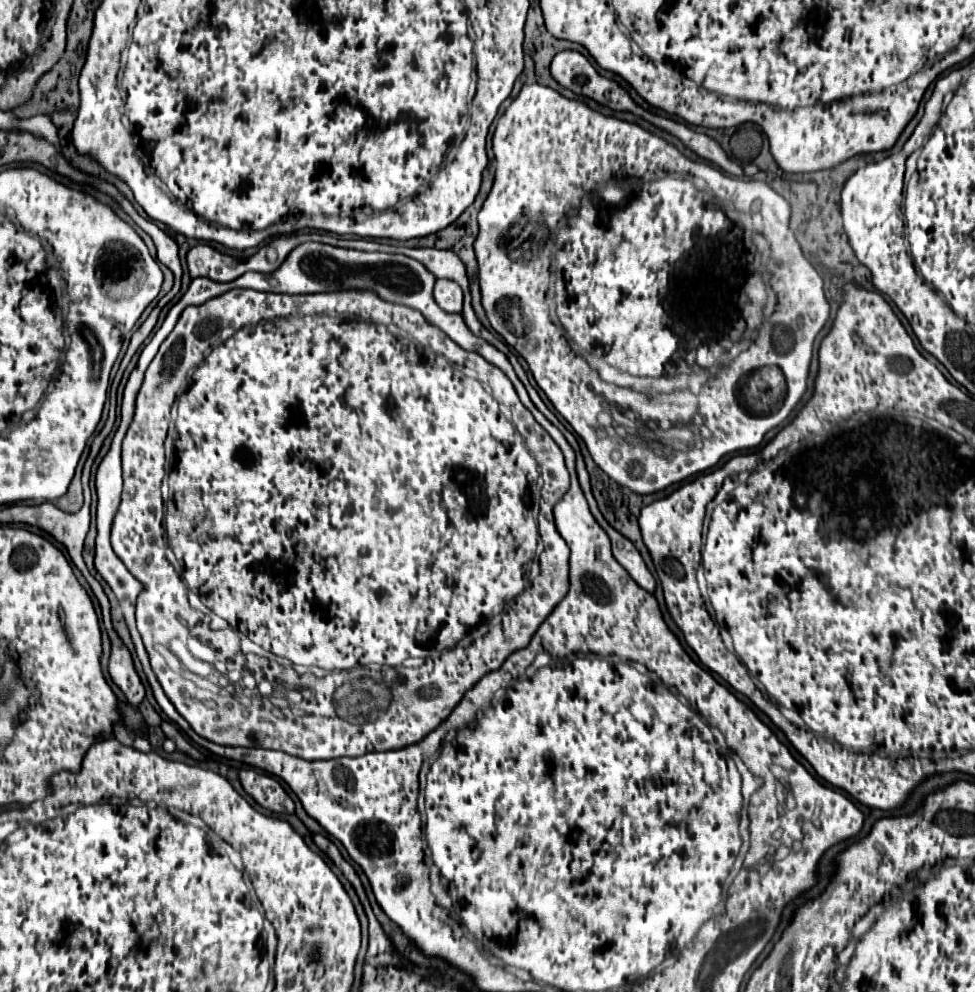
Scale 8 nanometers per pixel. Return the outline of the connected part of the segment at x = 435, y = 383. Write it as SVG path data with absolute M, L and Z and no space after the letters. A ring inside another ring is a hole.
M231 289L231 291L219 295L219 297L211 299L211 301L205 301L203 305L191 305L191 307L187 307L187 309L181 313L175 329L173 329L171 335L169 335L169 339L165 339L165 343L161 345L161 351L155 355L153 363L149 365L149 369L147 369L147 373L145 373L145 381L143 381L141 391L139 391L139 395L137 395L135 417L133 417L133 421L131 421L131 425L129 425L129 431L127 431L127 435L125 435L125 439L123 439L123 481L125 481L125 491L123 491L121 507L119 507L119 511L117 511L115 519L113 519L111 545L113 545L113 551L117 553L117 557L125 563L125 567L133 573L133 577L137 577L137 579L141 581L141 585L143 585L143 593L137 597L137 629L139 629L139 633L141 633L141 637L143 637L143 643L145 643L145 649L147 649L147 653L149 653L151 667L153 667L153 671L155 671L155 675L157 675L163 691L167 693L169 701L171 701L171 703L175 705L175 709L185 717L185 721L193 727L193 731L195 731L197 735L201 735L201 737L205 737L205 739L209 739L209 741L213 741L213 743L219 743L219 745L277 749L277 751L285 751L285 753L289 753L289 755L295 755L295 757L301 757L301 759L307 759L307 761L317 761L317 759L337 759L337 757L345 757L345 755L347 755L347 757L359 757L359 755L365 755L365 753L369 753L369 751L401 749L401 747L405 747L405 745L417 743L417 741L421 741L429 731L433 731L441 721L445 721L445 719L449 717L449 713L455 709L455 705L463 699L465 691L471 689L485 673L499 669L499 667L503 665L503 661L505 661L511 653L515 653L517 649L523 649L523 647L529 645L533 633L535 633L535 631L539 629L539 625L549 617L549 613L551 613L551 611L555 609L555 605L567 595L567 589L569 589L569 565L567 565L567 561L569 561L569 547L567 547L567 543L563 541L563 537L555 531L555 521L553 521L553 507L555 507L555 503L565 495L565 491L569 489L569 471L567 471L567 467L565 467L565 459L563 459L561 449L559 449L557 443L547 435L547 431L535 421L535 417L531 415L531 411L519 401L519 397L517 397L517 393L515 393L515 389L513 389L513 383L505 377L505 373L503 373L501 369L497 369L495 365L489 365L479 353L469 353L469 351L465 351L463 347L459 347L457 343L453 343L445 333L441 333L437 327L433 327L431 323L427 323L425 317L423 317L419 311L409 309L409 307L403 307L403 305L385 303L383 299L379 299L377 295L373 295L371 291L335 291L335 293L315 293L315 295L283 295L283 293L259 293L259 291L253 291L253 289ZM341 315L347 315L347 317L367 317L367 319L375 319L377 323L383 324L353 323L353 319L341 319ZM225 327L231 327L231 329L233 329L233 335L231 335L229 339L221 341L221 331L223 331ZM189 377L193 379L193 383L191 383L191 387L187 389L187 393L183 393L183 395L179 397L179 409L177 409L179 415L177 415L177 421L175 421L177 435L174 438L175 449L177 449L177 459L175 459L175 469L169 473L169 505L167 505L167 513L163 513L163 499L161 499L161 489L159 489L159 487L161 487L161 481L163 481L163 477L165 477L165 467L163 467L163 465L165 465L165 447L163 447L163 443L165 443L165 437L167 437L169 421L171 421L171 407L173 407L173 403L175 403L175 399L177 399L177 387L181 387L183 383L187 383ZM461 479L469 481L469 483L473 485L473 489L471 489L471 487L461 487ZM537 524L538 530L541 531L541 537L543 537L543 541L540 537L538 543L538 545L543 546L543 548L541 547L537 555L539 569L541 569L541 561L539 561L540 554L541 559L543 559L543 573L539 573L539 575L543 575L543 577L537 577L535 581L539 581L537 585L543 587L543 589L539 589L539 591L547 591L547 595L525 599L525 595L521 595L521 593L525 593L525 585L531 581L531 565L533 565L533 561L535 561L535 547L537 547L537 537L540 536L539 531L537 531ZM167 541L169 541L169 547L175 551L179 563L183 565L183 573L181 573L183 579L179 577L179 573L175 571L175 567L169 563L169 559L167 559L167 555L165 555L165 545L167 545ZM183 581L189 585L191 591L195 591L195 593L201 595L201 601L203 601L207 607L211 607L213 613L217 613L219 617L227 619L233 627L237 627L237 629L239 629L245 637L249 637L251 641L259 643L259 645L265 647L265 649L271 649L275 655L273 655L273 658L267 659L276 661L279 666L292 666L294 670L288 670L287 675L280 677L275 686L273 686L273 682L269 682L264 677L256 679L252 672L244 670L243 665L253 665L253 661L258 657L256 655L244 655L241 650L239 632L237 630L228 627L224 630L213 631L210 628L210 619L207 618L207 615L189 607L187 589L185 589L185 583L183 583ZM184 640L186 640L187 643L185 642L185 644L187 644L189 651L194 657L210 664L212 663L216 671L226 676L231 683L239 683L247 689L258 690L260 695L253 695L253 697L247 697L247 699L245 699L245 697L243 697L245 693L229 693L229 691L225 691L225 695L213 693L213 691L207 691L207 689L197 687L195 683L187 681L187 679L181 677L179 673L171 671L169 665L165 663L163 655L179 655L179 652L183 652ZM298 666L316 666L326 670L327 675L319 678L311 672L299 674ZM340 671L347 671L349 679L351 679L351 675L355 673L355 687L335 687L336 684L341 683ZM284 691L286 691L285 695L289 701L289 705L287 705L287 707L277 707L269 698L272 695L275 695L275 697L281 694L283 695L285 693Z

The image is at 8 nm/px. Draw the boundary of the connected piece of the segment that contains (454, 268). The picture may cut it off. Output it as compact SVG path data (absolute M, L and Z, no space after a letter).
M387 245L387 253L403 253L407 257L417 259L423 263L437 279L451 279L461 285L465 293L465 305L461 315L475 315L471 307L471 295L469 295L469 281L465 273L463 261L453 253L453 251L443 251L443 249L409 249L409 247L395 247Z

